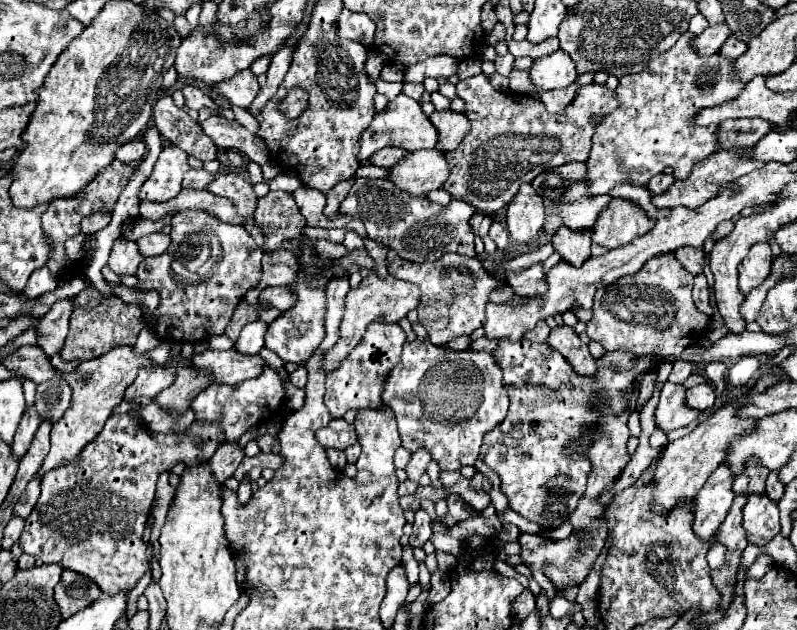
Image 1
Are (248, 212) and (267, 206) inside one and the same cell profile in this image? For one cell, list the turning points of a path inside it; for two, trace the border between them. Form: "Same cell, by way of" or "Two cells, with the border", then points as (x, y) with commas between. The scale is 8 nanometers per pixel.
Two cells, with the border (258, 199), (257, 210), (255, 210), (255, 222), (264, 234), (266, 242), (265, 253)

